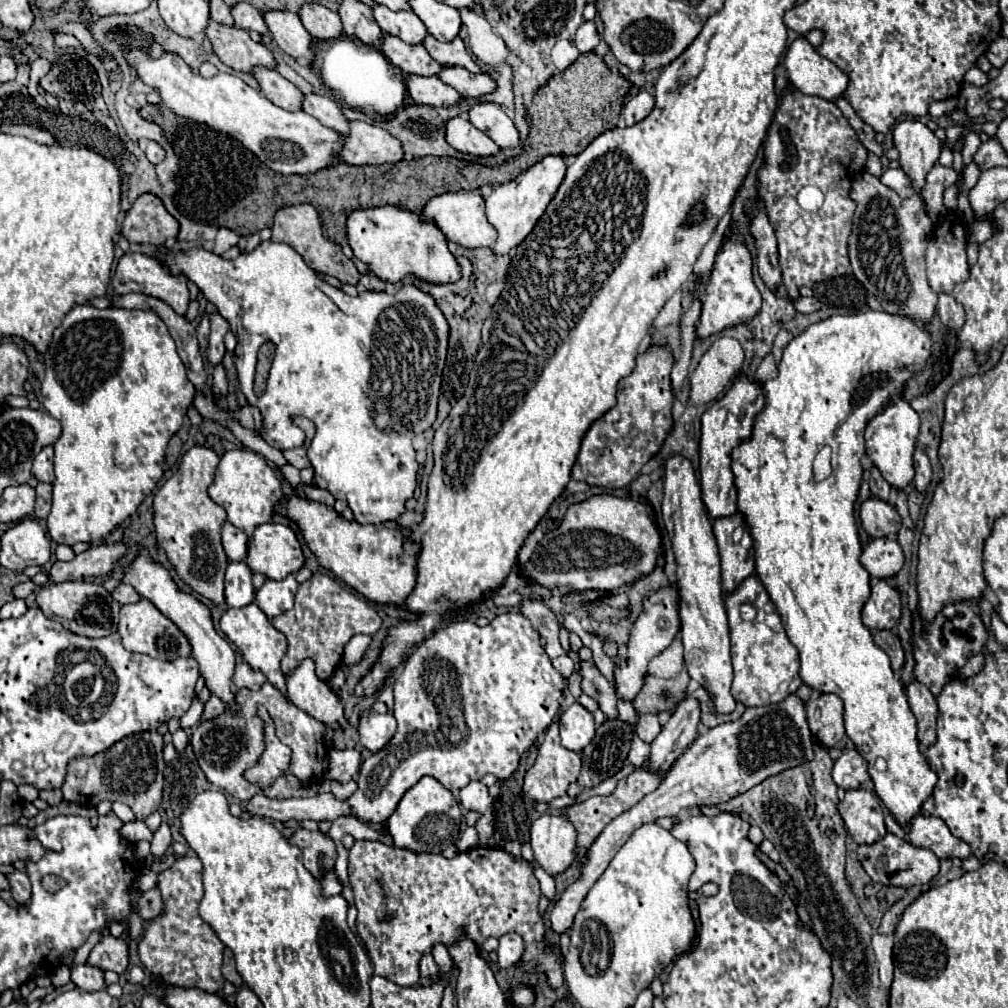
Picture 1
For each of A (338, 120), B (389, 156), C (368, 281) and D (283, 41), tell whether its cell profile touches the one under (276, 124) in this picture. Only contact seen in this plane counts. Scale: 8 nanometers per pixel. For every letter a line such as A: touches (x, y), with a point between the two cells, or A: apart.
A: touches (320, 122)
B: touches (340, 148)
C: apart
D: apart

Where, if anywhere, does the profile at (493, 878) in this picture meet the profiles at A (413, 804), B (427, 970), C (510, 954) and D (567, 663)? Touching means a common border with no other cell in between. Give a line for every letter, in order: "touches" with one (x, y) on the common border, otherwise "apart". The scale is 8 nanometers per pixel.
A: touches (418, 852)
B: touches (419, 962)
C: touches (522, 939)
D: apart

